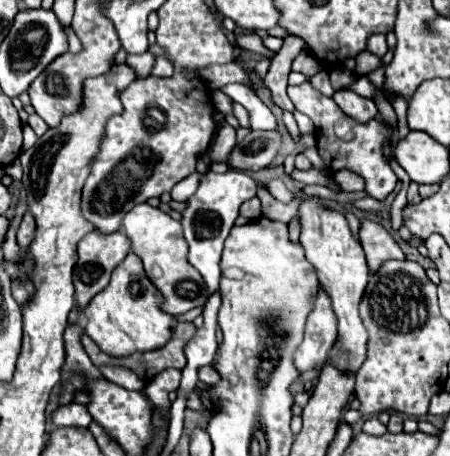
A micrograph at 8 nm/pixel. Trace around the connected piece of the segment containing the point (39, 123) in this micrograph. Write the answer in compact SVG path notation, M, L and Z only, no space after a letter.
M37 113L29 115L29 121L27 121L27 123L29 123L29 127L35 131L35 135L37 135L37 137L41 137L41 135L49 129L49 125L47 125L47 123L37 115Z

